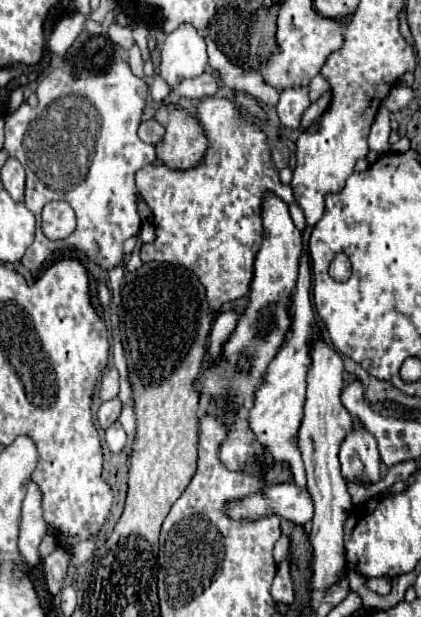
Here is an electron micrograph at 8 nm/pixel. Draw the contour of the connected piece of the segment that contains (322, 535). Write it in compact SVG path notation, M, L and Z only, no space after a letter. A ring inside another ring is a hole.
M309 340L309 372L307 372L307 400L305 416L299 428L299 450L303 454L307 472L307 490L315 502L313 532L309 534L313 556L311 556L311 592L325 592L341 578L345 578L345 550L343 550L343 522L353 508L351 496L347 494L345 478L339 468L339 448L345 436L353 430L355 420L339 400L343 388L343 360L323 340Z

